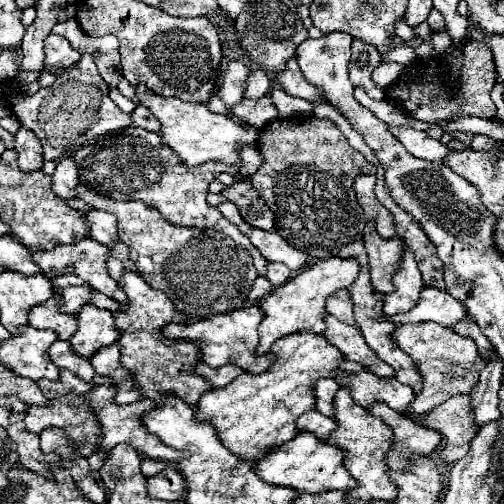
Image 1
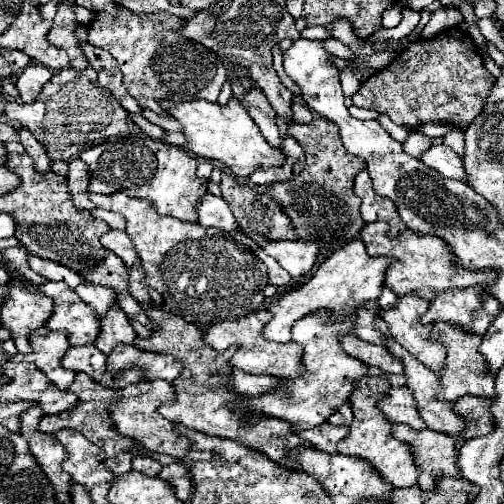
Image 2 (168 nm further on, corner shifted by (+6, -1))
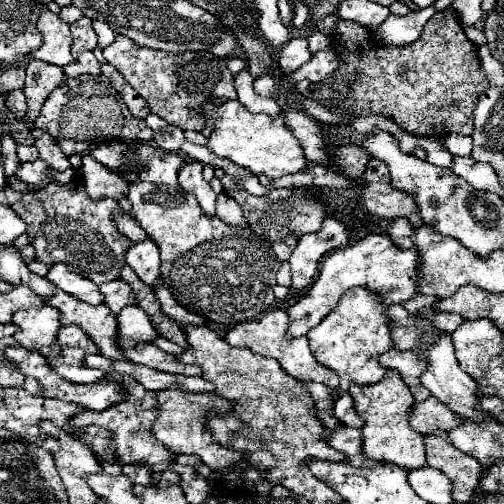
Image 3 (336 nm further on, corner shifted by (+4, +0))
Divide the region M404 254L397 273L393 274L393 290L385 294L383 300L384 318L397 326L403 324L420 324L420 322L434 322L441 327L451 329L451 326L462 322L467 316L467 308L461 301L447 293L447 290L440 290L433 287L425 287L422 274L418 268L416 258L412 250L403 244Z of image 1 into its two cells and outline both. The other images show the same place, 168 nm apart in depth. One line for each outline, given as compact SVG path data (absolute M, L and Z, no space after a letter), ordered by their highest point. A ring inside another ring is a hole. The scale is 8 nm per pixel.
M403 244L404 254L397 273L393 274L393 290L385 294L383 300L384 315L392 316L408 311L420 300L425 286L412 250Z
M425 287L421 291L420 300L412 309L392 316L384 315L384 318L397 326L434 322L441 327L451 329L451 326L462 322L466 316L467 308L461 301L448 294L447 290Z

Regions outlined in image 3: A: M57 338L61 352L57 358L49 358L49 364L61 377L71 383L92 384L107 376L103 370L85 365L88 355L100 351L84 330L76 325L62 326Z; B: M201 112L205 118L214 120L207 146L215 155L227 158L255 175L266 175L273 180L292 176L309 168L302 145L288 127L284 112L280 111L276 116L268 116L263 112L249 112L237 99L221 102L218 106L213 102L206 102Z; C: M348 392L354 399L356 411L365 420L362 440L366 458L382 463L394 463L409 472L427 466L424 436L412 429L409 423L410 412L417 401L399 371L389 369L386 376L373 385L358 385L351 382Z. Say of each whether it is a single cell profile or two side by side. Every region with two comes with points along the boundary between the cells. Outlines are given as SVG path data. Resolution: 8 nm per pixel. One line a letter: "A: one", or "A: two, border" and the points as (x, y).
A: one
B: one
C: one

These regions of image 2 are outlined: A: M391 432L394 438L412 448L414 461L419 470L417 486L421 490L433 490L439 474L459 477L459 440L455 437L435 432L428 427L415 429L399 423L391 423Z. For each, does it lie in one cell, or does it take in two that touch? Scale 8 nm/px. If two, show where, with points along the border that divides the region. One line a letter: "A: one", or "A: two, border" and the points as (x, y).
A: one

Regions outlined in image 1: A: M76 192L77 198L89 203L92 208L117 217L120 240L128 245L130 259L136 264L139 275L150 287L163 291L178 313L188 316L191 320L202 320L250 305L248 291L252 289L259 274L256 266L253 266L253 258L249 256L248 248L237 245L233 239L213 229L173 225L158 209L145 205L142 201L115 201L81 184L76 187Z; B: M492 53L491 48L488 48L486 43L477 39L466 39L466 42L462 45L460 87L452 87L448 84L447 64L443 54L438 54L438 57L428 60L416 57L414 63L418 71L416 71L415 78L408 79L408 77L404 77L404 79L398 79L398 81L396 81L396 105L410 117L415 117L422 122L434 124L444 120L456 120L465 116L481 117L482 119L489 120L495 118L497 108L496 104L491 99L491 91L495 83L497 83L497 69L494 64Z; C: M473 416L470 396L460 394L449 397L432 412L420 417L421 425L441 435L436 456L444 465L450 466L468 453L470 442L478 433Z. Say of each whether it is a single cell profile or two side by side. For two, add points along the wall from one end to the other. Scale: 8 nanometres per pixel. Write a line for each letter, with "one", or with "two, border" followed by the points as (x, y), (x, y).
A: one
B: one
C: one

